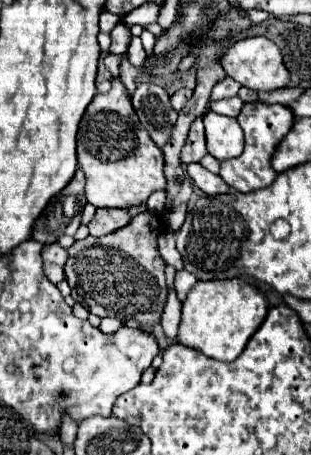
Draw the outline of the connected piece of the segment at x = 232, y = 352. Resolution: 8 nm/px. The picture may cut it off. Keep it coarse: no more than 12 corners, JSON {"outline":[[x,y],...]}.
{"outline":[[240,278],[196,282],[176,340],[232,362],[266,318]]}

